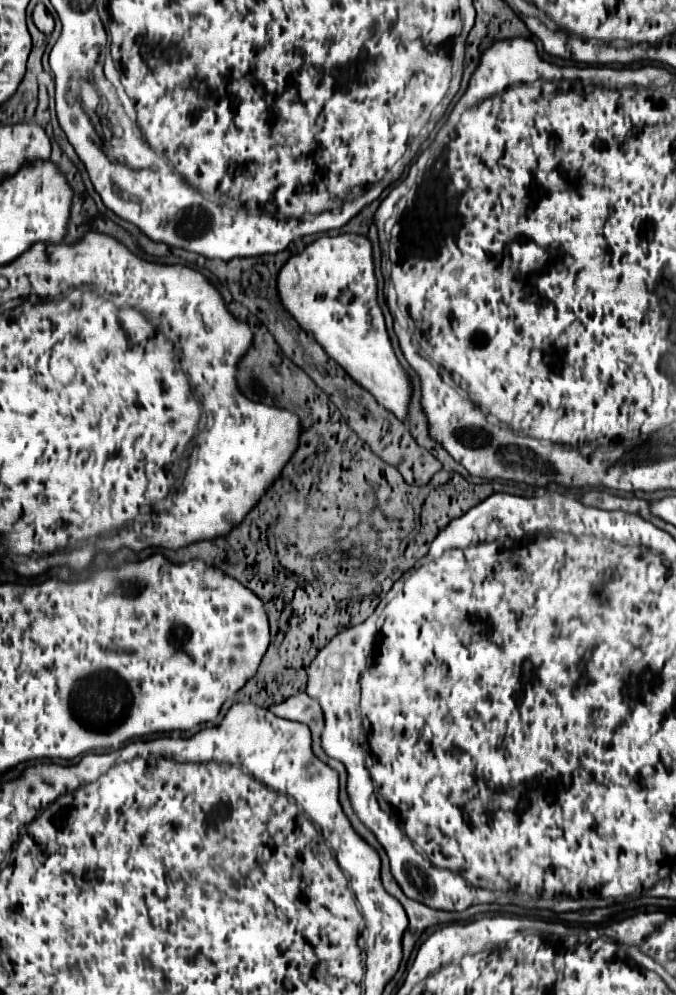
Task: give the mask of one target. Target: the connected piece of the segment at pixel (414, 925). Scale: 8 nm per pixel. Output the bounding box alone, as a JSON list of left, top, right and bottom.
[382,881,464,963]

